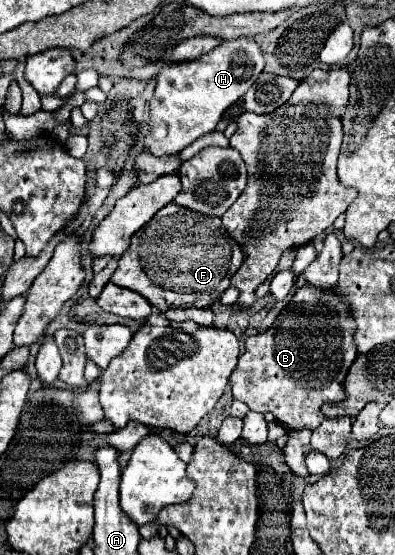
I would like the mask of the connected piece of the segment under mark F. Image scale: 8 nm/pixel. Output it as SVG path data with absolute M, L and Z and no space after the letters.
M171 202L133 234L111 282L139 292L161 312L191 306L209 308L231 286L231 276L241 262L243 252L221 228L221 218L209 218Z

